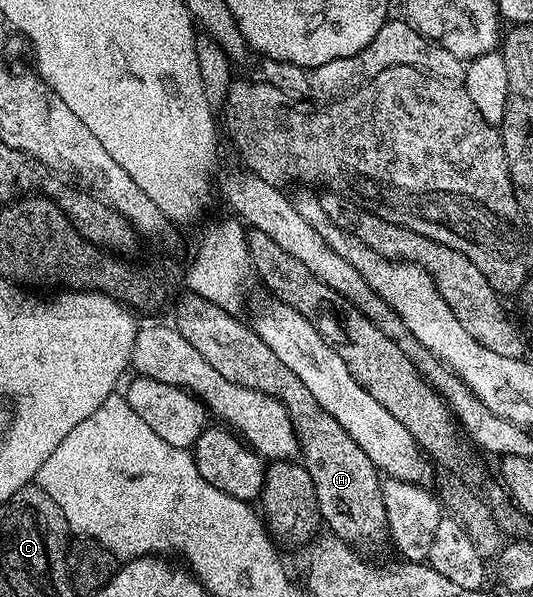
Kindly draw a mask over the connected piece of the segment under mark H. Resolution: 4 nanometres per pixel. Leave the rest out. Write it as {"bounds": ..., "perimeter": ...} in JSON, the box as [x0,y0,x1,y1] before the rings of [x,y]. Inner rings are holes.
{"bounds":[174,292,389,551],"perimeter":[[[189,292],[176,305],[176,321],[174,327],[202,354],[202,359],[220,372],[230,383],[238,383],[238,387],[250,387],[250,391],[262,391],[274,399],[278,399],[286,407],[300,440],[302,464],[310,471],[310,479],[314,479],[314,491],[318,495],[320,520],[328,525],[333,534],[360,551],[368,551],[371,545],[380,545],[389,540],[388,520],[384,506],[382,477],[376,465],[370,463],[366,451],[338,427],[338,419],[318,407],[318,399],[310,395],[310,391],[302,384],[302,379],[262,343],[255,328],[243,325],[240,317],[226,312],[206,298]]]}

